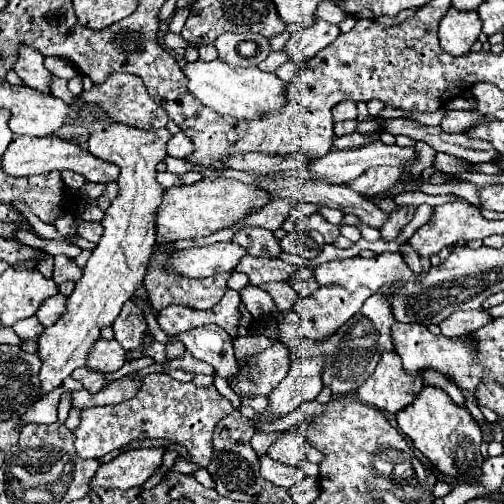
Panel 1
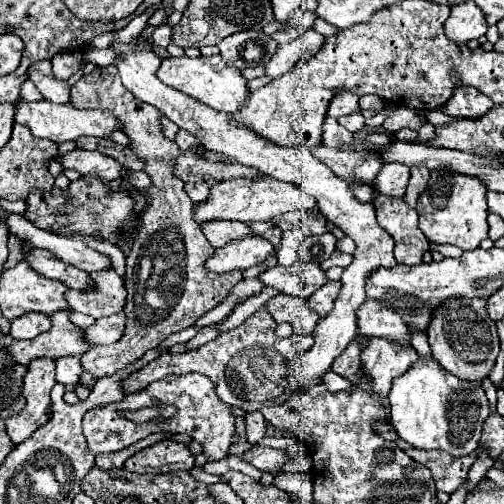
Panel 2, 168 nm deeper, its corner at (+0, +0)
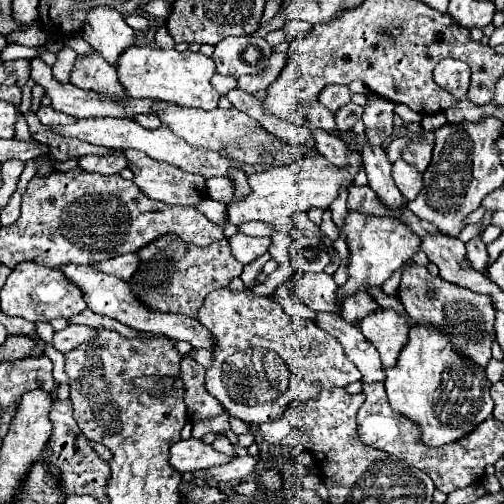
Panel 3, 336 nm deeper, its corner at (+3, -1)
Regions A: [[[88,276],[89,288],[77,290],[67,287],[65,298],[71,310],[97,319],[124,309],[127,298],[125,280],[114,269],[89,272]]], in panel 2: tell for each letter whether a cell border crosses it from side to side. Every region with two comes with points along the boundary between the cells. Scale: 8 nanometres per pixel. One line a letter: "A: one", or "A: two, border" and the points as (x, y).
A: one

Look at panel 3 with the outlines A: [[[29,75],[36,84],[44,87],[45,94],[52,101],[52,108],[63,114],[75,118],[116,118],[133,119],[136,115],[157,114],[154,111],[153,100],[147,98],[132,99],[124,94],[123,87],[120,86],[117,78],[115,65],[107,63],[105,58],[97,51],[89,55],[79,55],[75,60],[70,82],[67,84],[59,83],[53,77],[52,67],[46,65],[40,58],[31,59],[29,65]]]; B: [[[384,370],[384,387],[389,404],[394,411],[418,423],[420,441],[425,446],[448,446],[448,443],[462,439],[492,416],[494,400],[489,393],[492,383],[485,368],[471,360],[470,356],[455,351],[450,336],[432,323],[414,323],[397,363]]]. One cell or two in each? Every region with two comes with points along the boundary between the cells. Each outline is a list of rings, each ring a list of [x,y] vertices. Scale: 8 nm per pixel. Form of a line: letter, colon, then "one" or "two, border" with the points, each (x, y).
A: two, border (69, 82), (81, 88), (98, 91), (101, 94), (127, 98)
B: one

